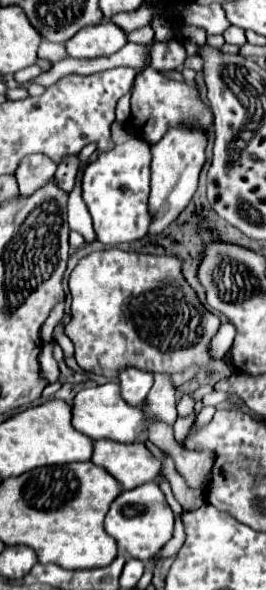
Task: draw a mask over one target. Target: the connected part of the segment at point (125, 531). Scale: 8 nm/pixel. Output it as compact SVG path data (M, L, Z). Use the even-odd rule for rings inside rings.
M147 482L135 490L123 490L105 516L105 532L115 538L117 548L143 562L159 554L159 550L167 544L167 540L173 536L173 524L175 516L165 500L165 494L155 482Z

